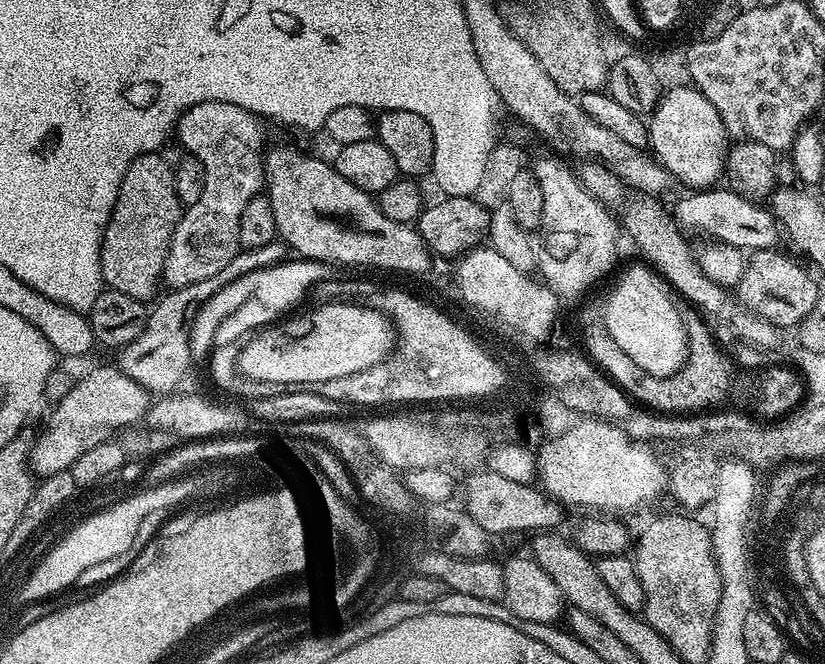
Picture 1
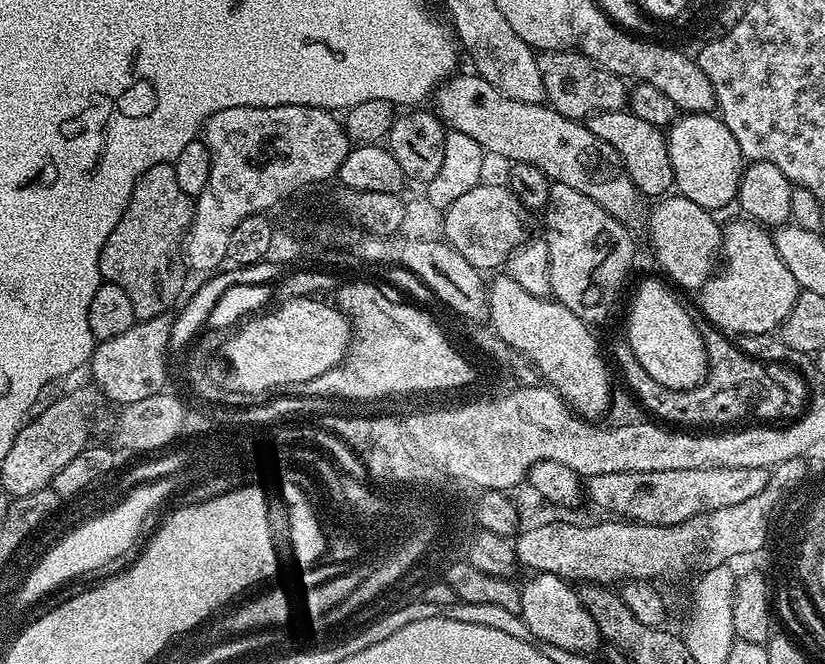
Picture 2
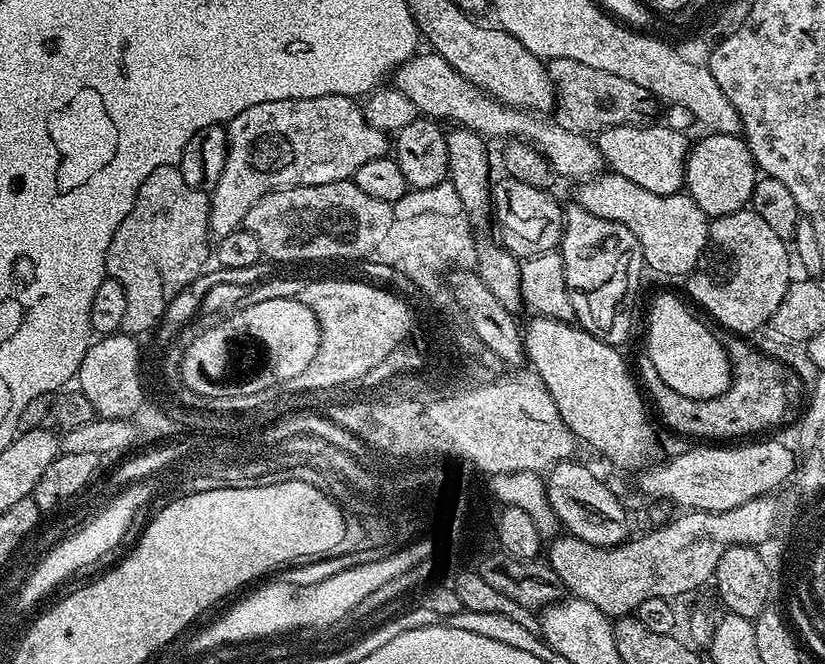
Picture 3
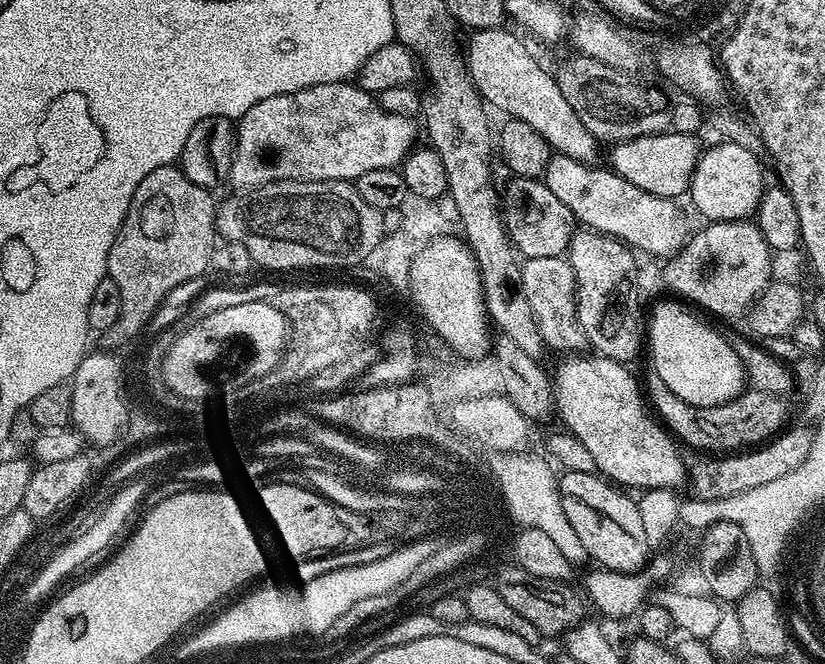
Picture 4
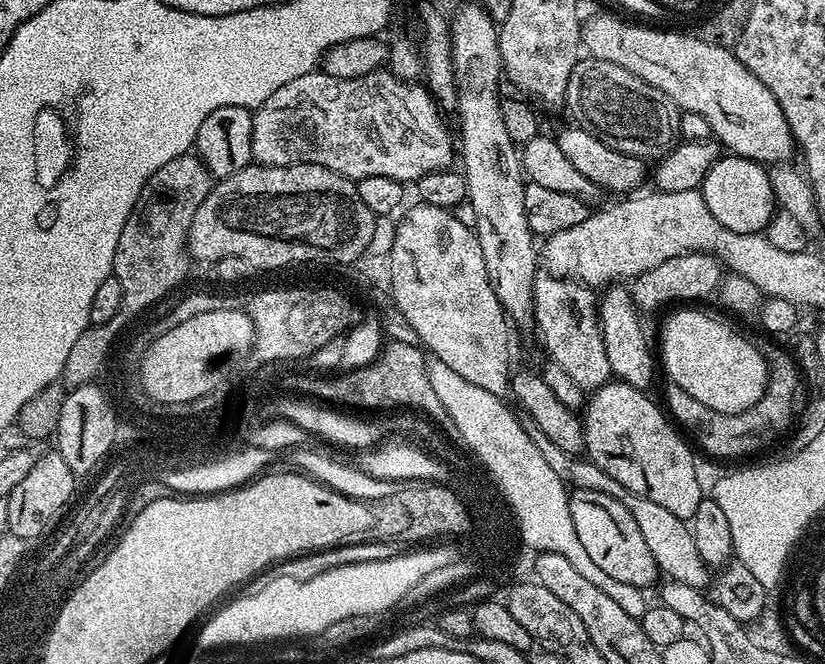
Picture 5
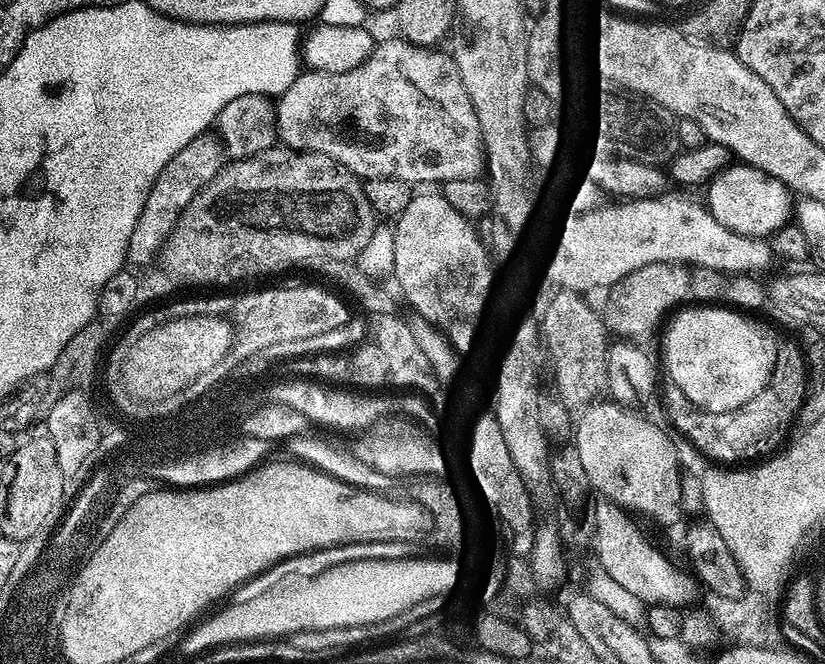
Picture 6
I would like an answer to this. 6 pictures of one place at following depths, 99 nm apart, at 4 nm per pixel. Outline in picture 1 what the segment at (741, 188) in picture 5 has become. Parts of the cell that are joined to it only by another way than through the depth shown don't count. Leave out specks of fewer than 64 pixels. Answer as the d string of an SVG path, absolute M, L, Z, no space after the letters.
M695 86L687 87L672 89L669 87L663 93L660 103L651 112L650 119L647 121L650 152L659 163L664 165L673 181L681 180L688 190L708 190L719 181L716 180L719 176L721 179L725 175L730 137L718 110L714 110L711 102Z

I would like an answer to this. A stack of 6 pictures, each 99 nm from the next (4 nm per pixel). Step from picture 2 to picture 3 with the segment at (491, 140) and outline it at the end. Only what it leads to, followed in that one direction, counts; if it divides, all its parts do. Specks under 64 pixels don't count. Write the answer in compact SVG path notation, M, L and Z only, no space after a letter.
M424 50L411 56L407 62L396 67L395 76L394 86L402 90L402 94L406 94L410 102L414 102L417 113L425 117L437 122L453 120L453 125L469 128L471 132L477 132L485 138L504 136L503 138L527 140L545 156L549 169L557 177L565 176L568 180L583 182L601 171L600 151L596 149L596 141L591 135L573 130L563 123L555 124L548 120L552 118L547 115L522 112L518 108L501 104L499 100L462 78L462 74L458 74L458 70L454 70L454 66L450 66L450 62L446 62L446 58L442 58L434 50Z

